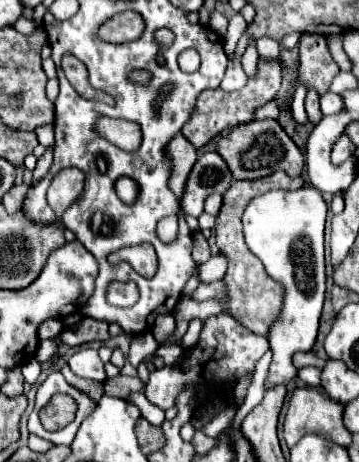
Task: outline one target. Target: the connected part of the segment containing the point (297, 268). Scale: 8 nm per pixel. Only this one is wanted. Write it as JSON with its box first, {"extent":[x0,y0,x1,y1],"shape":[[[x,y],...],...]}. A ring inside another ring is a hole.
{"extent":[244,185,326,387],"shape":[[[304,185],[296,191],[268,191],[250,201],[244,211],[244,235],[248,249],[264,263],[266,273],[280,281],[284,287],[284,303],[278,321],[270,325],[270,349],[274,353],[272,365],[264,383],[266,387],[288,385],[296,375],[292,365],[292,353],[310,351],[316,335],[318,321],[324,303],[326,275],[324,275],[324,219],[326,219],[326,201],[320,191]]]}

